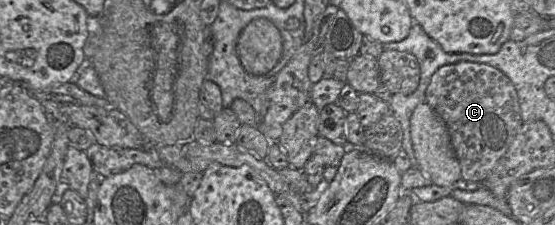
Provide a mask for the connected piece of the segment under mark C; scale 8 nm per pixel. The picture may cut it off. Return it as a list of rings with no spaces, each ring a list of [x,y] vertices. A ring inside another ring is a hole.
[[[460,61],[441,66],[431,77],[425,102],[444,122],[466,181],[482,182],[488,177],[523,123],[514,85],[489,64]]]

